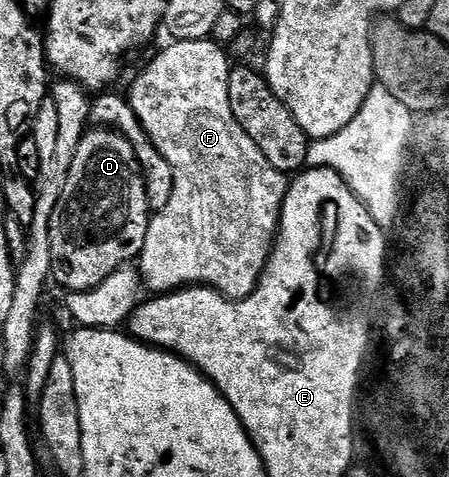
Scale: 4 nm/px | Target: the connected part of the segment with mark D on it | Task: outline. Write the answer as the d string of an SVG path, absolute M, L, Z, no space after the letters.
M92 127L84 133L81 139L81 145L74 155L73 163L70 164L69 175L66 178L66 185L62 188L61 198L54 207L53 214L50 215L50 259L52 260L51 280L64 288L64 291L81 293L82 291L90 291L94 287L98 287L98 283L102 283L102 279L110 279L110 275L114 275L114 271L118 271L124 265L135 262L140 256L142 247L146 243L146 231L150 220L150 210L148 200L146 199L146 187L144 179L139 174L140 164L134 155L134 147L130 147L130 143L123 135L114 129L107 127Z

